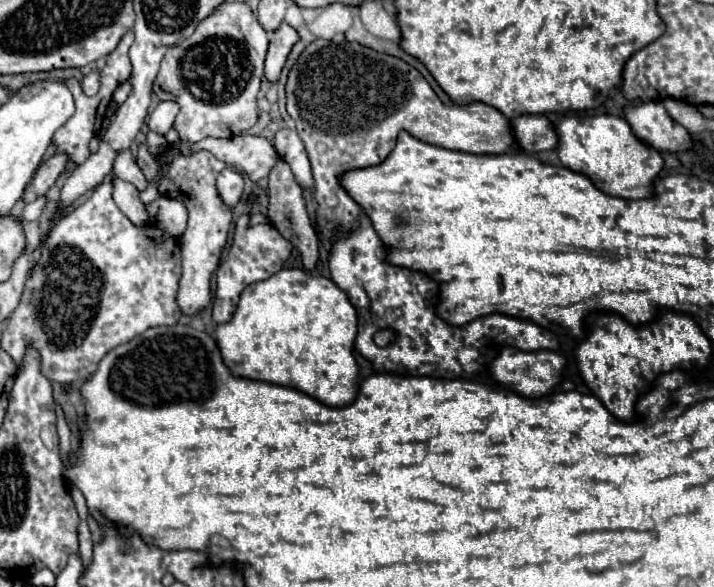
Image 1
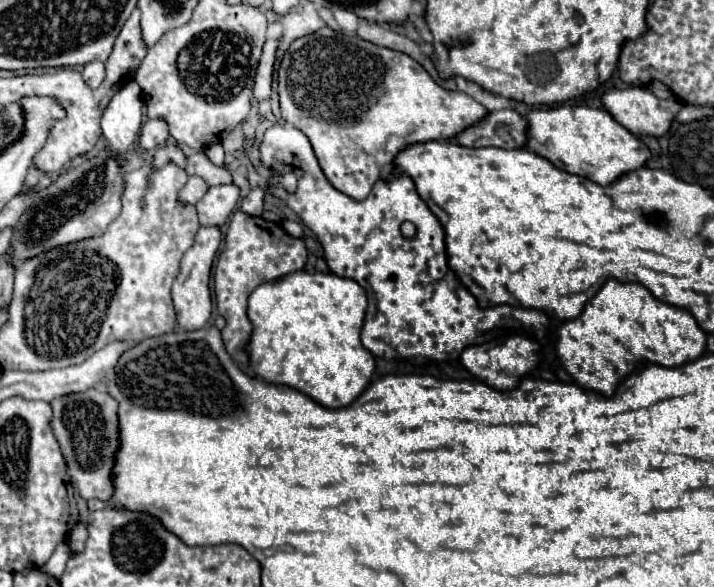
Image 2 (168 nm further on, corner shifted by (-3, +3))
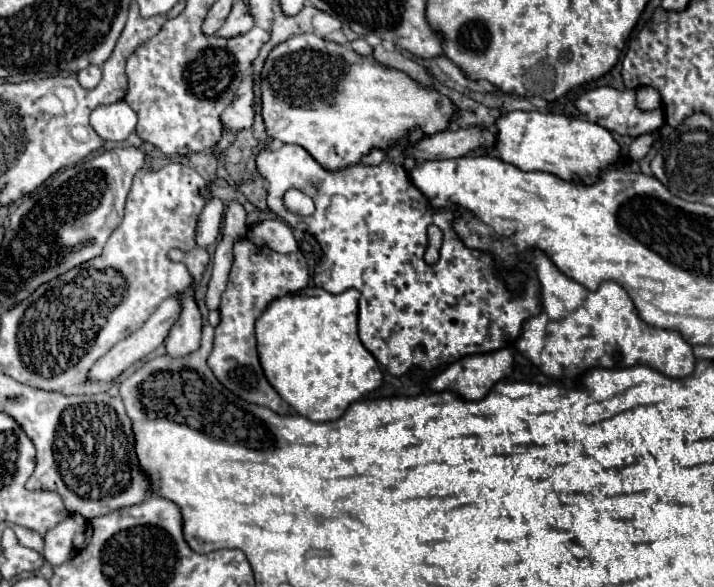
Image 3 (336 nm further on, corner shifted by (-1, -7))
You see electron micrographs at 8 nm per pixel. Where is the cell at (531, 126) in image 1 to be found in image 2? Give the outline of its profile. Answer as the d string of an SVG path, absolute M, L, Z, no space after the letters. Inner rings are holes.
M492 110L480 122L468 126L464 132L456 136L460 146L468 148L482 148L482 146L496 146L496 148L522 148L526 144L526 120L516 110Z

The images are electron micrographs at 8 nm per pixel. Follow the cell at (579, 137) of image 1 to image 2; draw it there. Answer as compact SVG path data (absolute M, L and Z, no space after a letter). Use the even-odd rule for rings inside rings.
M556 106L548 110L530 110L526 116L526 148L552 162L556 168L584 176L596 184L610 184L616 176L640 168L650 158L646 144L636 140L608 112L590 106Z

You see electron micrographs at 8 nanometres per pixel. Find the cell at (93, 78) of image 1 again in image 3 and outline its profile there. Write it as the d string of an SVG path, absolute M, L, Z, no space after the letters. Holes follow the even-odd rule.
M88 66L88 68L84 68L84 70L78 72L78 82L86 90L96 88L98 82L100 82L100 78L102 78L102 72L100 72L98 66Z

